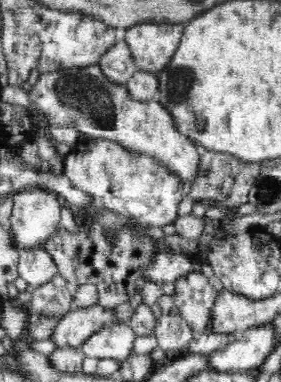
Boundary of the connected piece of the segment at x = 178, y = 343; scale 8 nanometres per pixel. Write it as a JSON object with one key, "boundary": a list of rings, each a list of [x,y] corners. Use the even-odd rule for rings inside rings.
{"boundary":[[[173,307],[167,315],[156,320],[154,335],[159,347],[171,354],[189,345],[195,332],[189,327],[185,319],[180,316],[178,307]]]}

